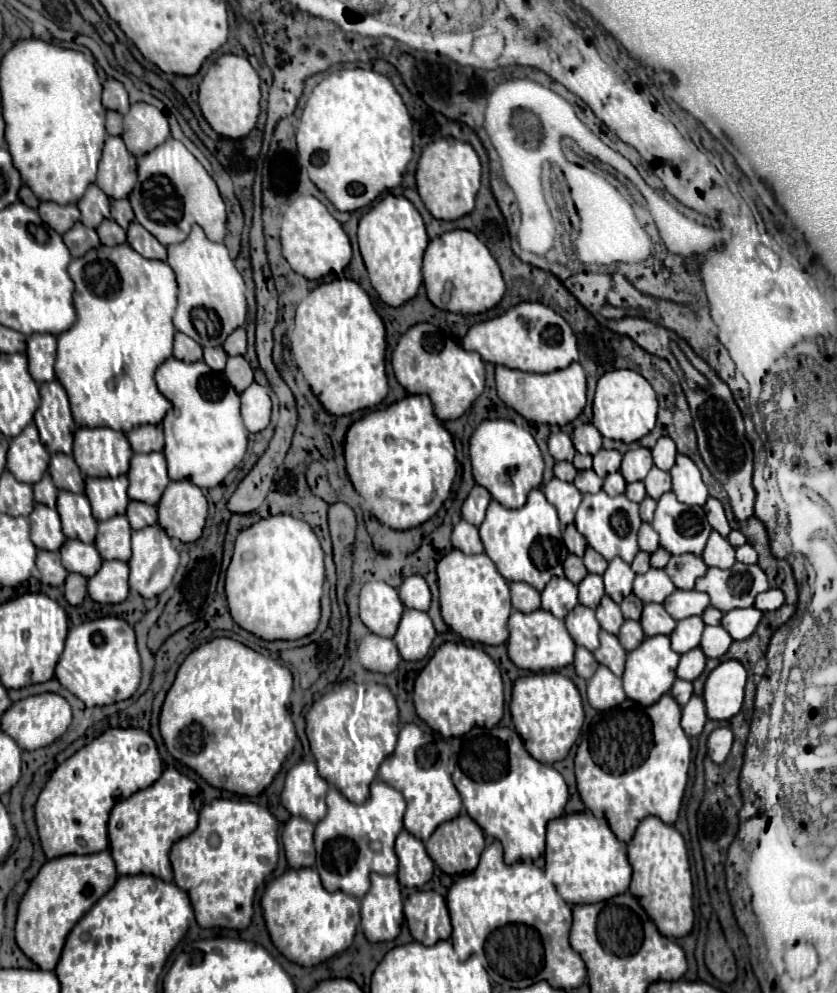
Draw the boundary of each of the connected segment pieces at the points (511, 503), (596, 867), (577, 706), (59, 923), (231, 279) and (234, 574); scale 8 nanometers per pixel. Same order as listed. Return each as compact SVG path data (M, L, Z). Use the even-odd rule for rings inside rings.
M486 419L470 437L472 473L478 485L486 487L490 495L508 509L522 507L528 491L538 489L542 483L544 459L528 429L514 425L510 419Z
M590 811L564 813L546 825L546 875L554 883L558 895L574 903L598 903L620 895L630 885L630 863L626 845L616 839L606 819L594 817Z
M554 671L516 679L514 689L512 689L510 713L512 713L516 731L520 733L524 741L526 751L534 759L540 759L542 763L562 761L568 755L574 741L578 739L580 727L584 723L582 697L576 685L568 677Z
M110 851L96 855L62 855L46 861L20 899L16 919L16 943L40 969L54 971L64 941L78 919L114 885L118 873Z
M194 225L188 239L178 245L168 245L166 263L174 269L178 279L178 307L174 313L174 327L192 337L202 347L222 345L224 339L246 321L244 279L234 267L228 249L222 243L212 243L200 225Z
M274 515L260 519L244 529L234 545L232 561L226 571L226 599L232 619L260 639L300 639L310 635L320 621L320 597L324 585L324 551L308 523L292 515Z

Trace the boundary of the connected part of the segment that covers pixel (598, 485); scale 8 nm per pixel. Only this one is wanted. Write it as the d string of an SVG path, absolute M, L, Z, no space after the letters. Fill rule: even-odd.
M578 471L576 479L574 479L574 485L582 491L582 493L596 493L602 489L602 479L592 471Z

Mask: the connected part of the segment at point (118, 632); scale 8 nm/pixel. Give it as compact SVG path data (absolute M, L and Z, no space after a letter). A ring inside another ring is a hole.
M102 617L94 621L80 623L68 631L64 653L60 655L60 661L56 665L56 679L74 693L80 701L86 703L86 707L96 705L110 705L116 701L124 701L134 695L140 683L140 655L136 649L136 637L134 629L120 617Z

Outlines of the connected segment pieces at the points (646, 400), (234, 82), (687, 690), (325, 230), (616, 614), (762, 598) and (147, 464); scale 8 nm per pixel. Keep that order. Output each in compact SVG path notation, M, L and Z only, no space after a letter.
M614 369L598 379L592 409L594 409L592 423L604 437L632 443L654 429L658 399L652 385L640 373L630 369Z
M222 55L210 65L200 83L200 109L218 135L240 139L254 129L260 113L260 79L246 57Z
M676 679L670 689L670 695L678 701L680 707L684 707L688 703L688 699L692 697L692 683L684 681L684 679Z
M312 195L298 197L284 213L280 225L282 255L290 267L306 279L320 279L324 275L340 275L352 259L350 239L342 225L330 215L330 211Z
M604 595L598 609L596 609L596 617L598 617L598 623L604 631L612 633L612 635L618 635L622 623L624 623L624 617L622 617L622 611L620 607L608 597Z
M768 589L764 593L758 593L754 601L754 607L760 611L776 611L782 605L784 605L784 593L780 589Z
M162 453L132 455L130 469L128 469L128 481L130 481L130 487L128 487L130 499L156 505L166 485L170 483L164 455Z

